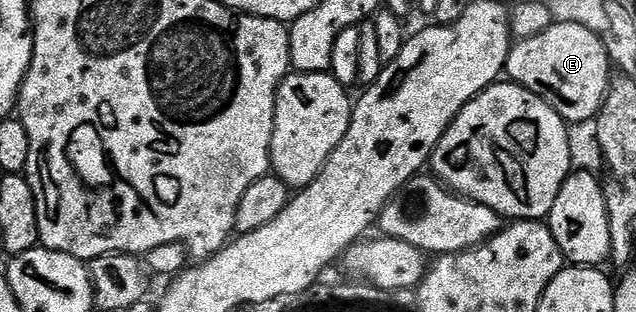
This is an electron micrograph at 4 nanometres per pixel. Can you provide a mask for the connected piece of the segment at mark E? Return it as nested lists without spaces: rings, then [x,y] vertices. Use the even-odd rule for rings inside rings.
[[[552,24],[543,34],[517,40],[509,49],[505,63],[508,79],[531,90],[551,105],[566,125],[585,124],[600,112],[609,92],[611,63],[600,35],[575,24]]]

